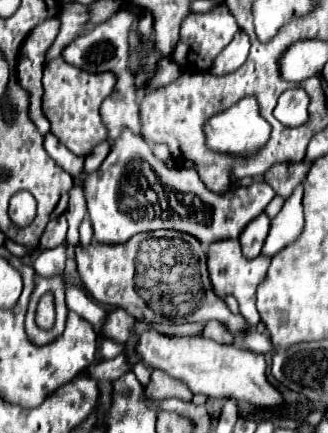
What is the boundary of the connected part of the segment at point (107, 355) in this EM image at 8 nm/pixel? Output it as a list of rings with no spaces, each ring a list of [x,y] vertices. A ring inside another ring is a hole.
[[[102,341],[100,345],[100,359],[102,361],[108,361],[108,359],[114,359],[116,355],[122,353],[122,345],[120,343],[114,343],[114,341]]]

